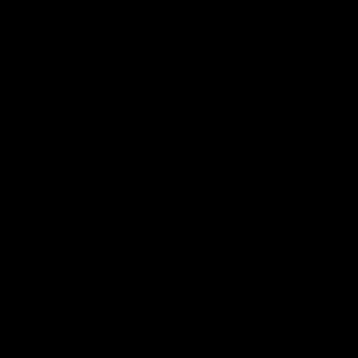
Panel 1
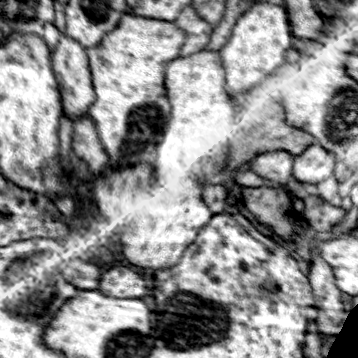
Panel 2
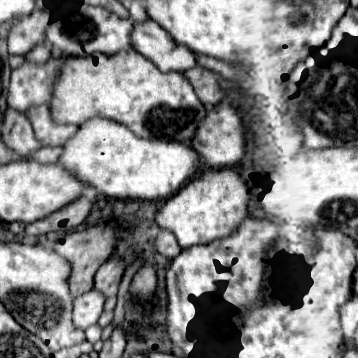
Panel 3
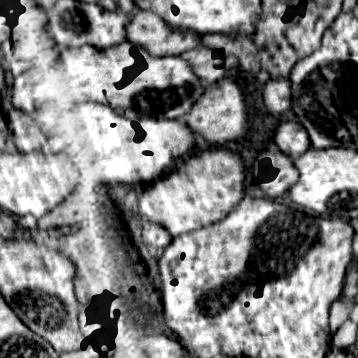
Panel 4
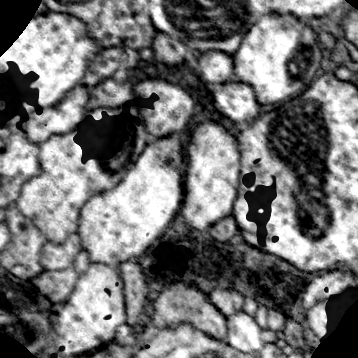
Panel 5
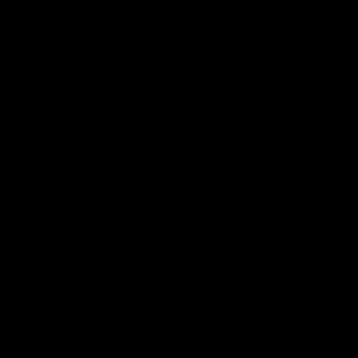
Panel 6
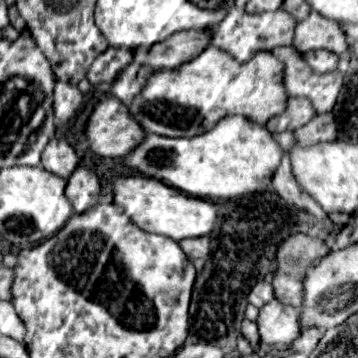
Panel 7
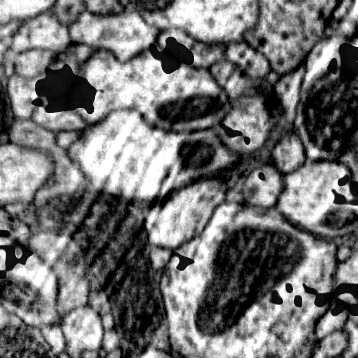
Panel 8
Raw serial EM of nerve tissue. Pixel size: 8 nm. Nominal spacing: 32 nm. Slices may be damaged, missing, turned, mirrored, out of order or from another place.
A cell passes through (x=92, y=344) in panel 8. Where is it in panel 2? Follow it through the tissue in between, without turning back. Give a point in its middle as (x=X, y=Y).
(x=312, y=164)

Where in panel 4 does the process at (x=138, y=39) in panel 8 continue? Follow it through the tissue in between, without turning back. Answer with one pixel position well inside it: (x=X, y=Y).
(x=74, y=24)

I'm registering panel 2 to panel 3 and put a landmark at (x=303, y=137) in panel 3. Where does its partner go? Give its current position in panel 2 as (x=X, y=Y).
(x=70, y=283)

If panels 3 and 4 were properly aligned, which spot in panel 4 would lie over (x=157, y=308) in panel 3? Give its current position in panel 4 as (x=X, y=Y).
(x=155, y=294)

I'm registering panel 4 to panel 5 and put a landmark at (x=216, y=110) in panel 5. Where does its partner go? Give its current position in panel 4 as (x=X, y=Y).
(x=251, y=162)

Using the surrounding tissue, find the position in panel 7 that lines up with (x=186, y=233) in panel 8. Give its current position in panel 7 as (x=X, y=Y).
(x=159, y=227)

